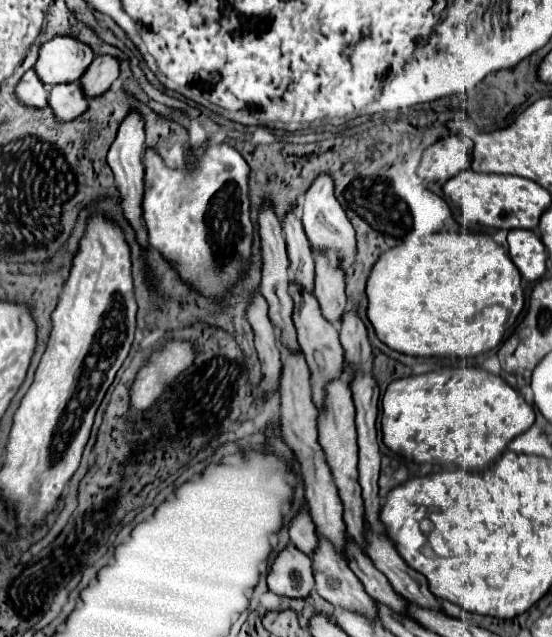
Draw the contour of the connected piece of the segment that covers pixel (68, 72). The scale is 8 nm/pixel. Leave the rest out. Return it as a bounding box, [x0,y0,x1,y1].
[34,37,94,85]

